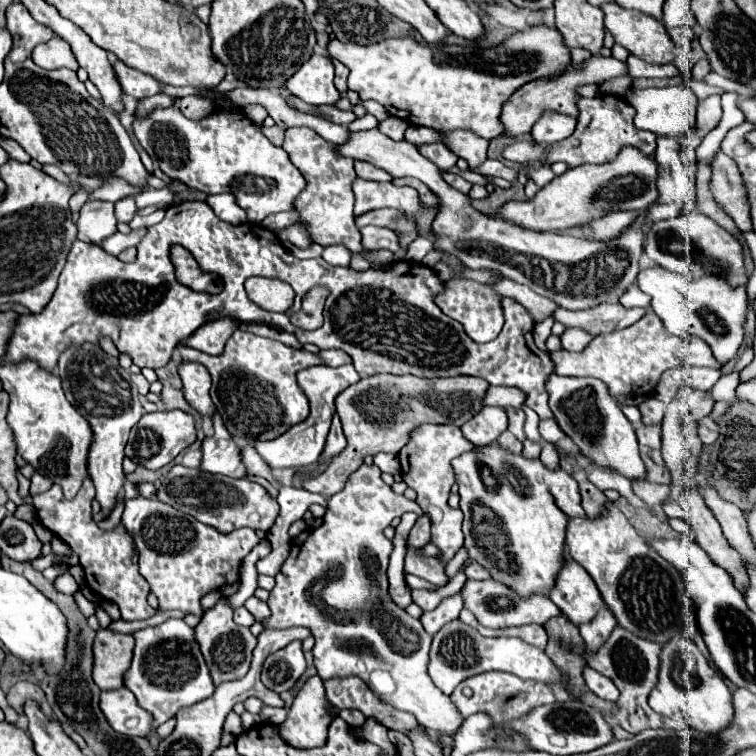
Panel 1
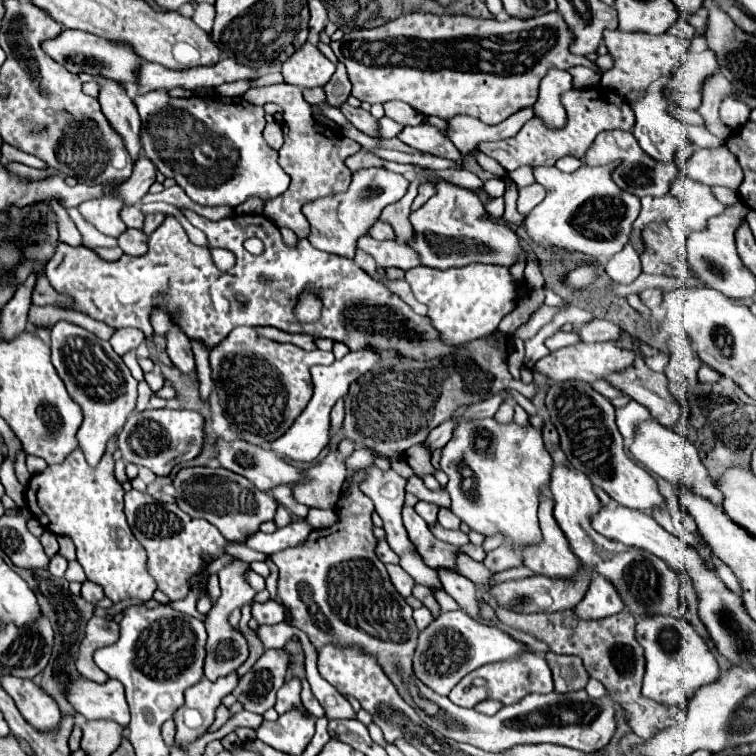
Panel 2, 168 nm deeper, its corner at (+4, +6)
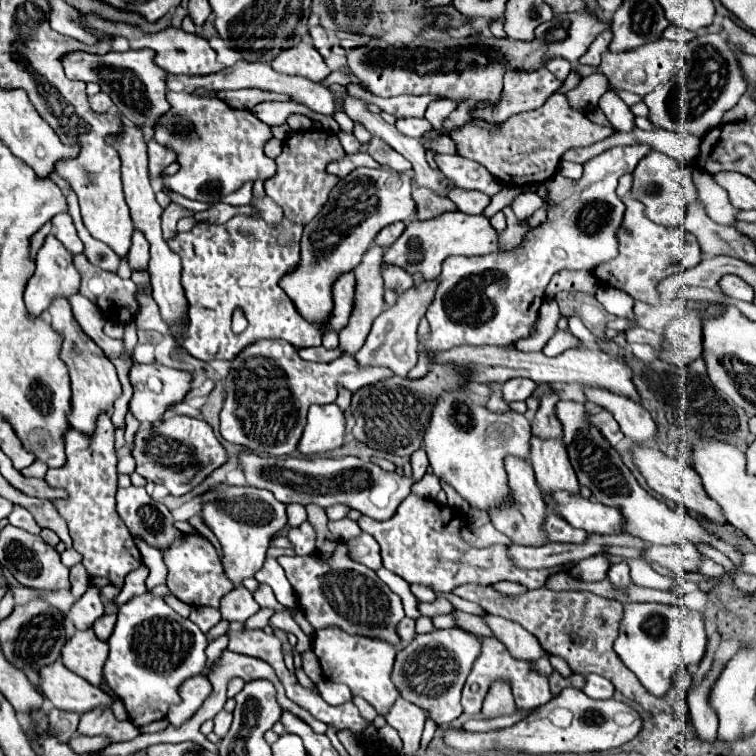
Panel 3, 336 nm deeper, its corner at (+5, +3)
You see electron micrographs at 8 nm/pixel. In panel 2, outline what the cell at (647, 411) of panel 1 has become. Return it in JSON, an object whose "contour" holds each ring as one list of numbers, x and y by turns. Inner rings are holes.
{"contour":[[630,400,624,408,616,408,616,424,620,434,624,436,626,446,630,446,630,442,634,440,634,432,638,430,638,424,642,420,652,420,654,416,650,416,648,408,644,408,642,404,636,404,636,400]]}

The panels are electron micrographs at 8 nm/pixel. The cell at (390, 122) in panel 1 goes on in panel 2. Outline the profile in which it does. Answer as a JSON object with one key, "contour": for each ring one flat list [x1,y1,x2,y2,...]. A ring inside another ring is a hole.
{"contour":[[428,124,404,126,402,132,398,134,398,138,404,144,408,144,420,152,428,152,434,156,462,162,462,154,456,150,456,146,444,134,440,134,438,128,434,128,434,126,428,126]]}

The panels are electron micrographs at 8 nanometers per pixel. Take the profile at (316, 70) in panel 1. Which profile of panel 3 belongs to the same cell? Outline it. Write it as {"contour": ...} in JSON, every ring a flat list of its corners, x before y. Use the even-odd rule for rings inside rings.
{"contour":[[297,43,291,49,281,51,271,61,271,67,279,73,301,75,311,81,323,81,331,73,319,51,309,43]]}

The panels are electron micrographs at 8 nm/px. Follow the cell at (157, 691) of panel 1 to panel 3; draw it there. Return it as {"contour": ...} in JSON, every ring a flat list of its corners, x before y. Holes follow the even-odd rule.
{"contour":[[145,593,145,595,133,597,131,601,127,601,119,607,117,625,115,625,113,635,109,637,109,657,105,661,103,675,105,675,105,681,109,683,109,687,123,701,123,705,129,713,129,721,135,727,163,719,167,713,167,707,181,701,179,699,179,685,185,679,189,679,191,675,199,675,203,671,205,647,207,647,207,639,201,633,201,629,193,621,177,615,165,603,163,597,153,597,151,593]]}

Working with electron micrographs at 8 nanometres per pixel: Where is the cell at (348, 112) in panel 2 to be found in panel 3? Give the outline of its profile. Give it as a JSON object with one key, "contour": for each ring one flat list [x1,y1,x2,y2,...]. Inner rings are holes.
{"contour":[[371,139,369,141,369,147,367,147,367,151,369,151,369,155,379,163,379,165,383,165,383,167,387,167,387,169,393,169,393,171,397,171,397,173,405,173,405,171,411,171,411,163,403,157,403,155,399,155,397,151,393,151,387,143,383,143,381,139]]}

